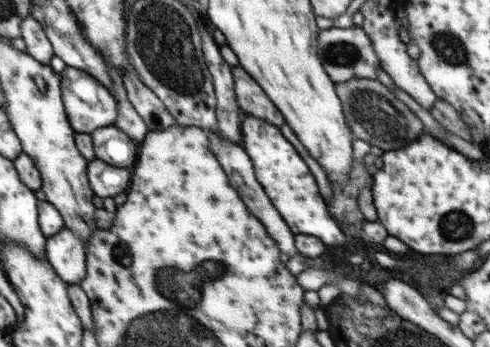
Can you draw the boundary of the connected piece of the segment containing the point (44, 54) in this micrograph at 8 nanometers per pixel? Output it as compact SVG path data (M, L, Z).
M32 16L24 18L20 24L21 38L26 43L26 53L32 56L39 64L49 66L52 60L53 46L51 42L46 39L46 33L40 26L36 19Z

